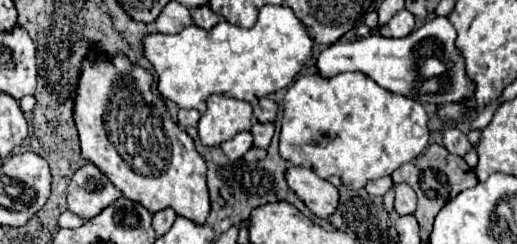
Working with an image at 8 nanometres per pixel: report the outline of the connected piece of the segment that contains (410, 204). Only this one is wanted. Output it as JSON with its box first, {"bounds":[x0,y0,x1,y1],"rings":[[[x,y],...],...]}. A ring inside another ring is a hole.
{"bounds":[395,184,417,216],"rings":[[[397,184],[395,186],[395,212],[399,216],[413,214],[415,212],[415,204],[417,204],[417,198],[415,198],[413,188],[407,186],[407,184]]]}

